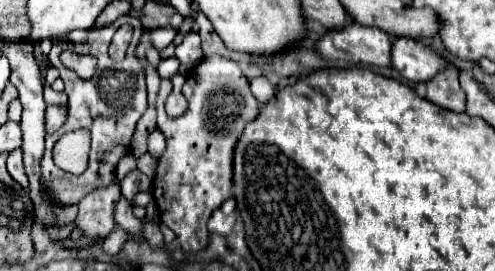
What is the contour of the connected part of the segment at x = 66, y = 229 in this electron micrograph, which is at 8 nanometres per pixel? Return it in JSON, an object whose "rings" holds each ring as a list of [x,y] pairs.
{"rings":[[[74,222],[72,224],[64,224],[64,226],[52,226],[52,228],[48,228],[48,234],[50,234],[52,240],[64,240],[64,238],[68,238],[72,234],[74,228],[76,228]]]}

